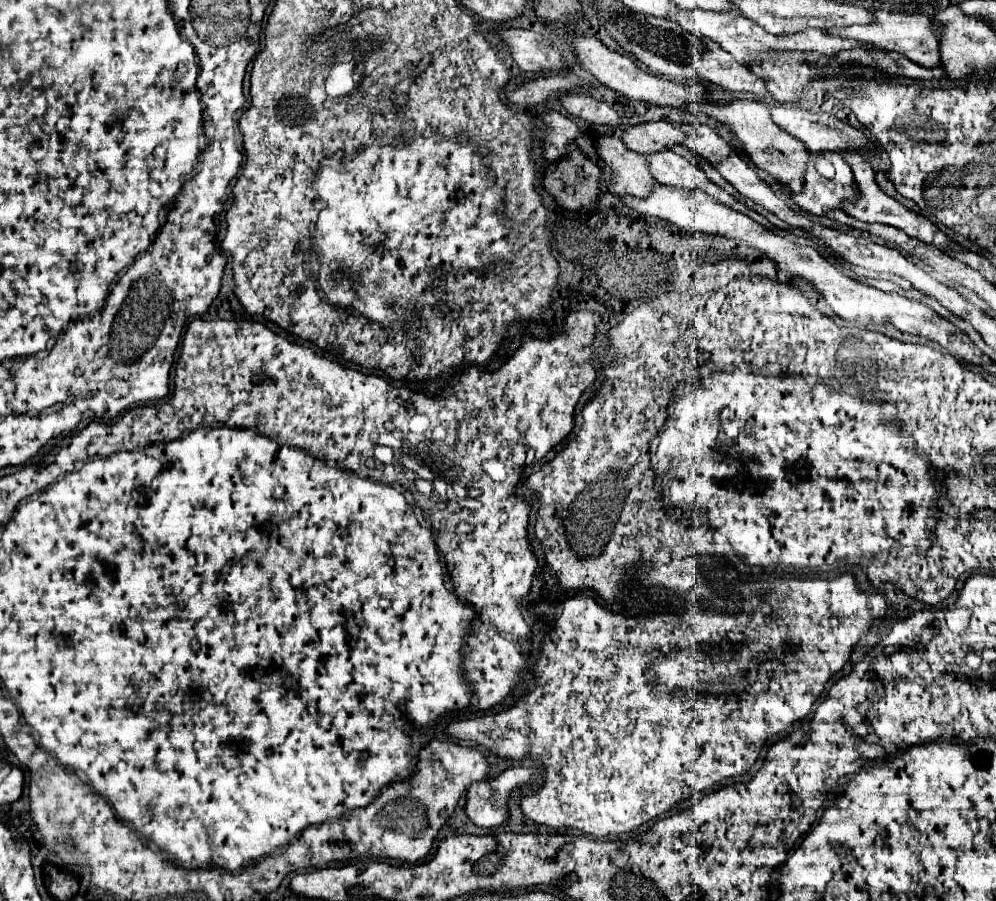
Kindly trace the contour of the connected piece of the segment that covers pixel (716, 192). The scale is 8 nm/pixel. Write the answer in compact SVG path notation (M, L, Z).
M660 151L654 155L646 155L646 159L648 159L650 171L658 183L704 191L706 195L716 197L720 203L724 203L736 211L745 212L749 209L726 191L716 187L696 163L676 155L674 151Z

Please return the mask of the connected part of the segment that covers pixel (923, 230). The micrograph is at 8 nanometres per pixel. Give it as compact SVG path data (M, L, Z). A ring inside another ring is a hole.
M852 151L850 153L846 153L846 159L844 159L850 167L852 167L852 171L854 171L854 179L856 179L856 183L858 183L858 189L860 189L860 199L854 199L854 201L844 201L844 211L848 213L848 215L852 215L852 217L856 217L856 219L860 219L860 221L866 223L884 223L884 225L891 225L900 231L906 233L906 235L910 235L910 237L915 237L920 241L924 241L924 243L932 243L932 245L936 245L938 249L940 247L956 247L956 249L960 249L960 251L964 251L960 245L954 245L932 221L928 221L926 217L922 217L922 215L916 215L914 211L910 209L906 209L904 205L900 205L898 201L894 201L892 197L886 195L880 187L878 187L878 183L876 183L876 179L874 179L874 171L872 171L872 167L870 167L870 163L866 161L866 159L862 159L858 153L854 155Z

